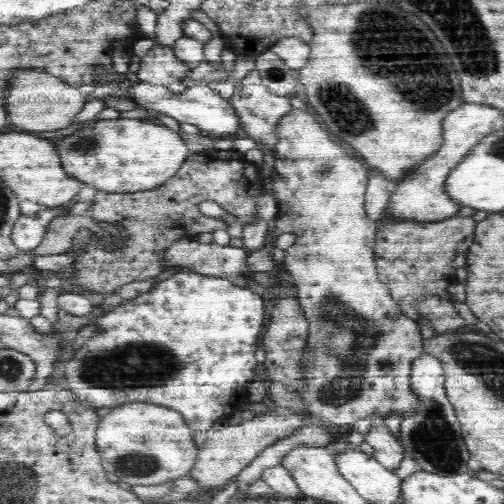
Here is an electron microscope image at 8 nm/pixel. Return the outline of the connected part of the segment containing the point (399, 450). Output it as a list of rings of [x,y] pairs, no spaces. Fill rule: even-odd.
[[[385,424],[383,426],[373,425],[365,434],[365,441],[374,448],[373,458],[391,472],[394,472],[405,458],[405,450],[398,436],[390,433]]]

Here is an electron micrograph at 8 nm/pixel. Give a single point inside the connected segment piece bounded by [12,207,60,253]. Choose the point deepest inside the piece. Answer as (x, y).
(28, 231)

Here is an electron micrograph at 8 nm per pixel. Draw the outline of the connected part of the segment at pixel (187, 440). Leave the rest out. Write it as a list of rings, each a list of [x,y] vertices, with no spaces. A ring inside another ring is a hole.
[[[144,402],[122,404],[103,416],[97,424],[95,443],[98,447],[104,470],[116,474],[119,480],[130,486],[160,485],[167,480],[185,475],[197,460],[197,447],[193,442],[193,430],[188,428],[183,416],[172,412],[171,408]]]

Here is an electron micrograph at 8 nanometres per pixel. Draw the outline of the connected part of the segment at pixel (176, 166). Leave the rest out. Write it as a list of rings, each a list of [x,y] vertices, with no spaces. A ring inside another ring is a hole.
[[[128,117],[96,121],[52,143],[64,173],[110,194],[155,190],[175,176],[190,154],[186,141],[166,125]]]

